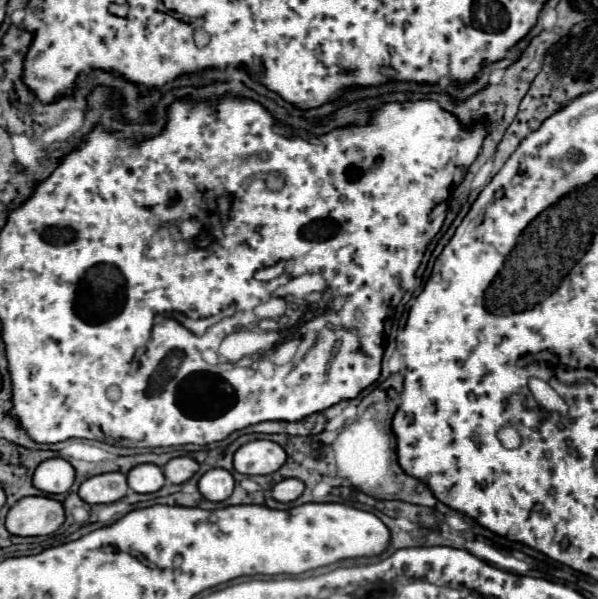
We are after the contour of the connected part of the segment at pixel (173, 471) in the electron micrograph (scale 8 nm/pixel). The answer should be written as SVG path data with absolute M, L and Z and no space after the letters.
M175 457L163 467L163 475L169 483L185 483L193 477L193 473L199 469L199 463L191 457Z

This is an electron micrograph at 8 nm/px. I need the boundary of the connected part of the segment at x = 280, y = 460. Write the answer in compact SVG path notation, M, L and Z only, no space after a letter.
M257 439L237 449L233 465L235 471L243 475L271 475L281 469L285 459L283 447L267 439Z

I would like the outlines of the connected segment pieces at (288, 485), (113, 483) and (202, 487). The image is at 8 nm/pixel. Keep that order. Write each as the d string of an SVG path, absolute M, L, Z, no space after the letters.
M283 479L283 481L273 485L271 495L273 495L275 501L289 503L289 501L295 501L303 493L303 489L305 489L303 481L299 481L299 479Z
M103 473L89 477L79 487L79 497L89 503L113 503L123 499L127 493L127 479L123 473Z
M209 469L199 479L199 491L209 501L225 501L233 493L233 477L225 469Z

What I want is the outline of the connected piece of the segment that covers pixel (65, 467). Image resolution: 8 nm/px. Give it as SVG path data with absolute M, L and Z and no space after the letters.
M47 459L33 473L33 487L47 495L65 493L75 479L75 469L65 459Z

